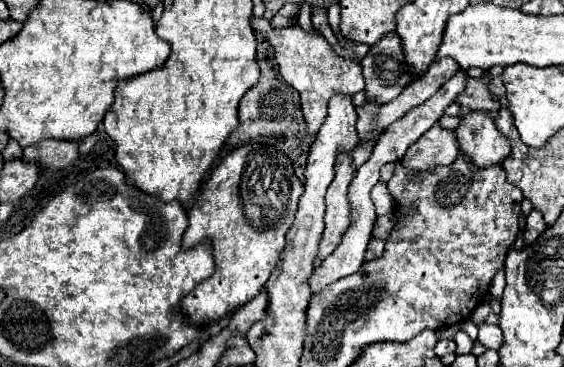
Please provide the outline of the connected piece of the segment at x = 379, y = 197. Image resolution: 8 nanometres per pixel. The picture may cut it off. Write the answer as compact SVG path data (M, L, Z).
M382 180L372 188L370 197L375 206L377 217L384 216L386 212L390 212L394 208L394 198L390 196L386 182L382 182Z

